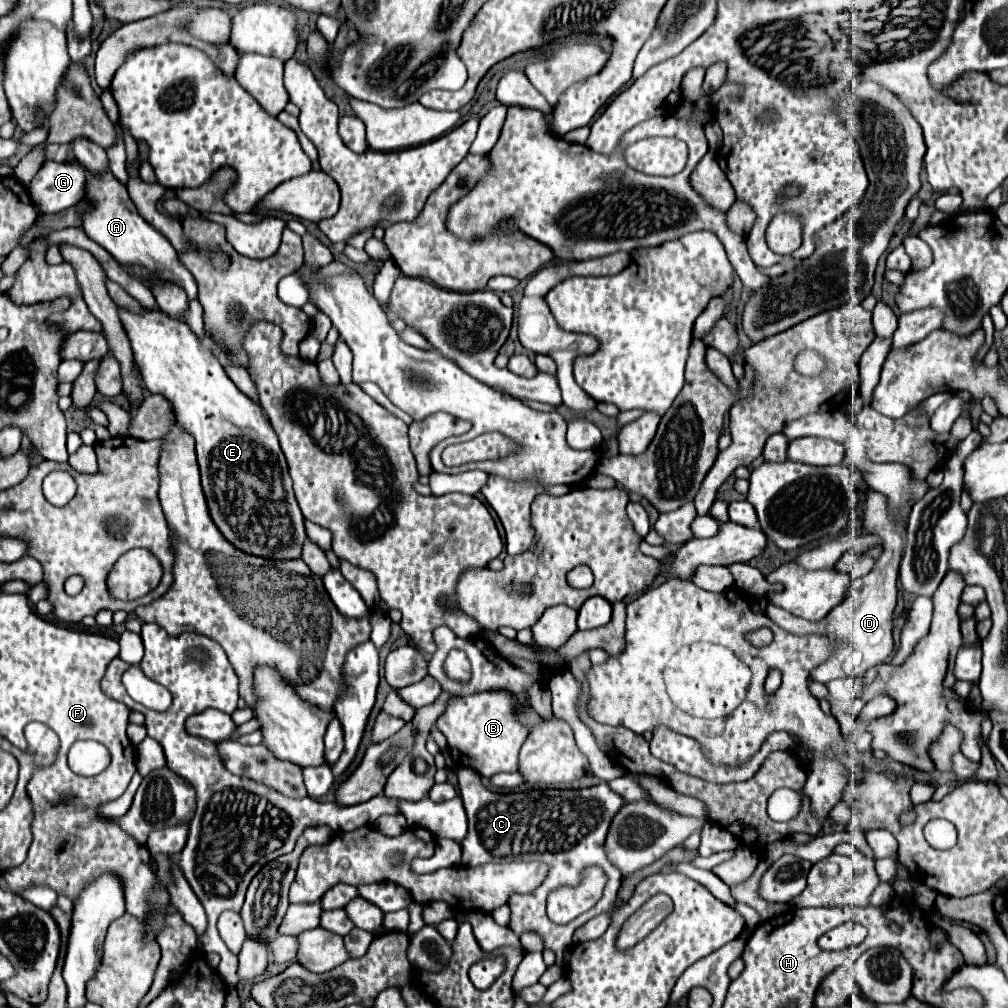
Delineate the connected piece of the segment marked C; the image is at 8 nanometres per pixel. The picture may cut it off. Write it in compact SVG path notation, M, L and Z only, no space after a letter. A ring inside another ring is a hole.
M457 768L459 792L469 818L469 832L461 842L463 848L463 866L483 866L483 864L503 864L503 862L543 862L549 866L547 880L535 892L529 894L513 894L509 898L511 908L511 924L509 928L521 936L523 930L535 930L543 936L545 948L551 948L557 954L557 964L565 966L569 962L569 946L573 932L583 926L593 916L607 912L617 896L621 886L621 872L615 868L605 854L605 838L611 820L627 804L625 798L615 794L609 784L601 782L591 788L581 790L527 790L527 792L491 792L483 786L479 772L473 768ZM597 864L607 874L607 886L603 898L597 902L597 912L587 912L571 920L569 924L553 924L545 912L545 898L553 888L563 884L577 884L577 878L585 866Z

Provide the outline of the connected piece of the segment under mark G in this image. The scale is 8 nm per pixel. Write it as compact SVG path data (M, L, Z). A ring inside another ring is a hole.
M47 160L29 186L31 200L45 214L61 212L83 200L87 182L85 176L87 170L77 160L73 162Z

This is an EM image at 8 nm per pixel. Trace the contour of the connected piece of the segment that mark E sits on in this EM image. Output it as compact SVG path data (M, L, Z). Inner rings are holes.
M121 306L119 318L131 340L131 348L139 364L145 388L151 394L163 394L167 400L171 400L171 406L177 414L177 424L197 442L201 486L207 496L211 518L221 534L247 554L275 560L299 558L301 546L307 538L303 528L303 514L291 488L291 476L287 472L287 462L281 452L277 434L273 432L267 416L257 404L253 404L235 388L219 360L215 360L215 356L211 356L211 352L201 346L199 338L191 332L191 328L187 328L187 324L169 318L161 310L143 310L137 314Z

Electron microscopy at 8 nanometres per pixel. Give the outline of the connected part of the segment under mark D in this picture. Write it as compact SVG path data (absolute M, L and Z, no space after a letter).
M871 490L867 492L867 498L865 498L863 524L869 532L875 532L883 538L883 554L867 576L861 576L859 580L851 582L847 598L839 606L835 606L827 618L823 618L819 622L809 622L809 620L789 614L787 610L783 610L775 604L767 606L767 616L775 624L779 624L781 628L785 628L793 634L803 636L803 634L819 632L819 634L839 638L843 642L843 646L835 654L831 654L821 666L817 666L811 674L813 680L823 682L823 684L825 684L825 678L863 674L867 668L881 664L895 650L893 638L891 638L891 626L893 626L893 608L897 605L897 570L899 570L899 562L901 562L901 554L903 554L903 526L899 526L897 518L887 512L885 496L871 492Z

